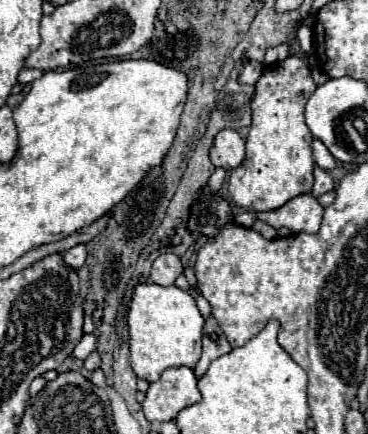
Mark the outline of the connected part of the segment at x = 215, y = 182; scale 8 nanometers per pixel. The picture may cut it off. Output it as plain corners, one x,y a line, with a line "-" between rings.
216,169
216,171
212,173
210,181
208,181
208,191
210,191
210,193
218,193
218,189
220,189
222,183
224,183
224,177
226,177
226,171
224,171
224,169

